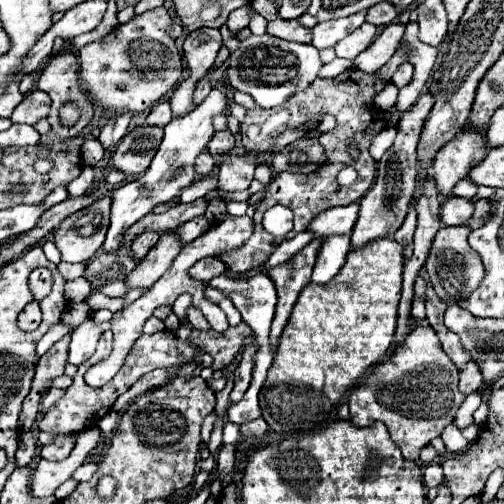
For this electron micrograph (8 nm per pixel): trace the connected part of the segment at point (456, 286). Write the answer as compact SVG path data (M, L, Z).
M466 225L442 227L436 233L432 247L428 251L428 259L426 259L424 267L430 275L430 281L438 293L438 297L446 305L458 305L460 299L464 299L464 295L468 295L468 291L476 289L480 285L480 279L484 277L484 265L480 263L480 255L476 255L476 251L472 251L472 247L468 247L468 233L470 233L470 229Z

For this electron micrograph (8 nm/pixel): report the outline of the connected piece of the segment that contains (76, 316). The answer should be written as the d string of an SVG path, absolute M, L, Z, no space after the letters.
M78 303L78 305L70 305L64 315L62 315L62 323L70 325L72 329L78 327L78 323L82 323L84 319L90 317L90 307L88 303Z

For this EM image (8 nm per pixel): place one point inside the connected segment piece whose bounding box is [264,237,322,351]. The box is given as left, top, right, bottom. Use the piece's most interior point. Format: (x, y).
(289, 278)

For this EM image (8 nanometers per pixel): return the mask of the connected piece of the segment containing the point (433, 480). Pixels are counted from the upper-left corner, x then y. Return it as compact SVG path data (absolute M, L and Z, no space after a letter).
M432 463L424 469L424 485L430 489L430 487L438 487L444 479L444 473L442 473L442 467L438 463Z

